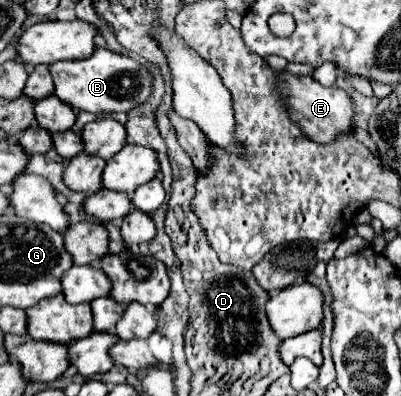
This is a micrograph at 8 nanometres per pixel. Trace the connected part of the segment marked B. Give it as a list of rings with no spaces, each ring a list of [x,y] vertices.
[[[95,48],[95,52],[85,60],[67,60],[51,64],[49,70],[55,82],[55,96],[59,96],[75,110],[85,110],[93,114],[129,112],[145,104],[153,92],[153,74],[149,68],[141,66],[129,56],[115,54],[105,48]]]

